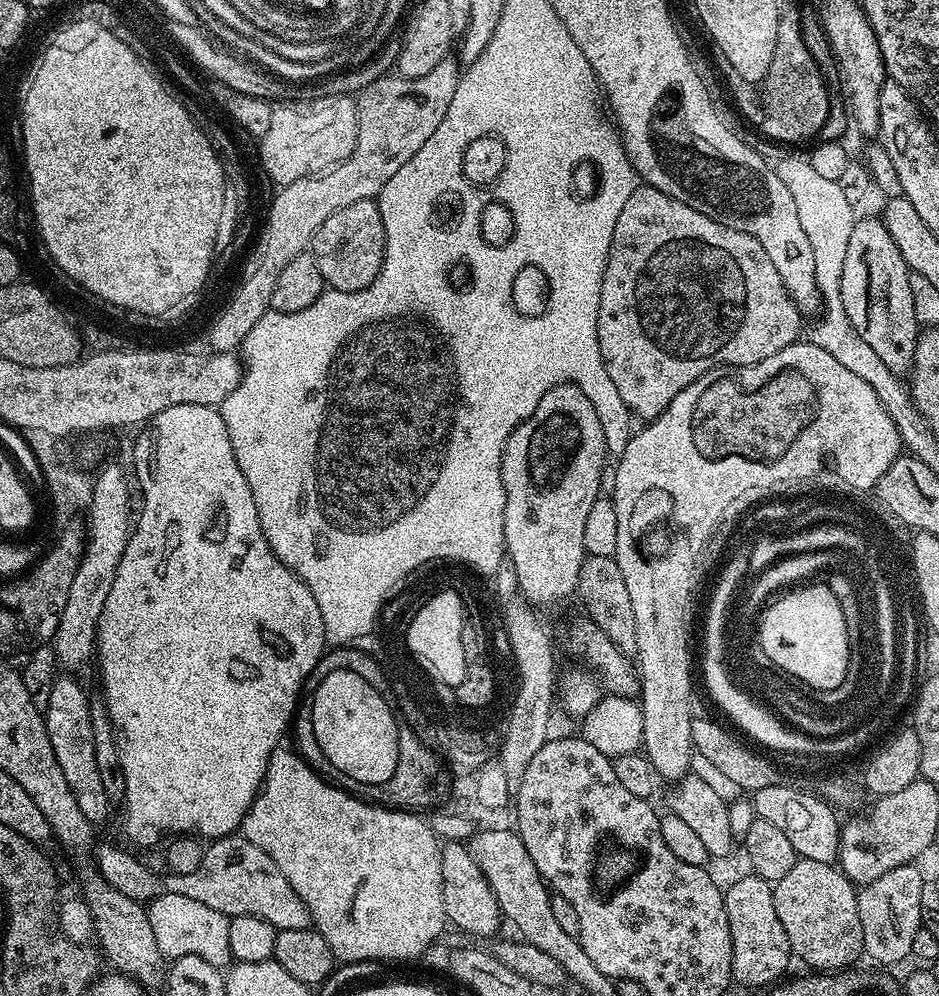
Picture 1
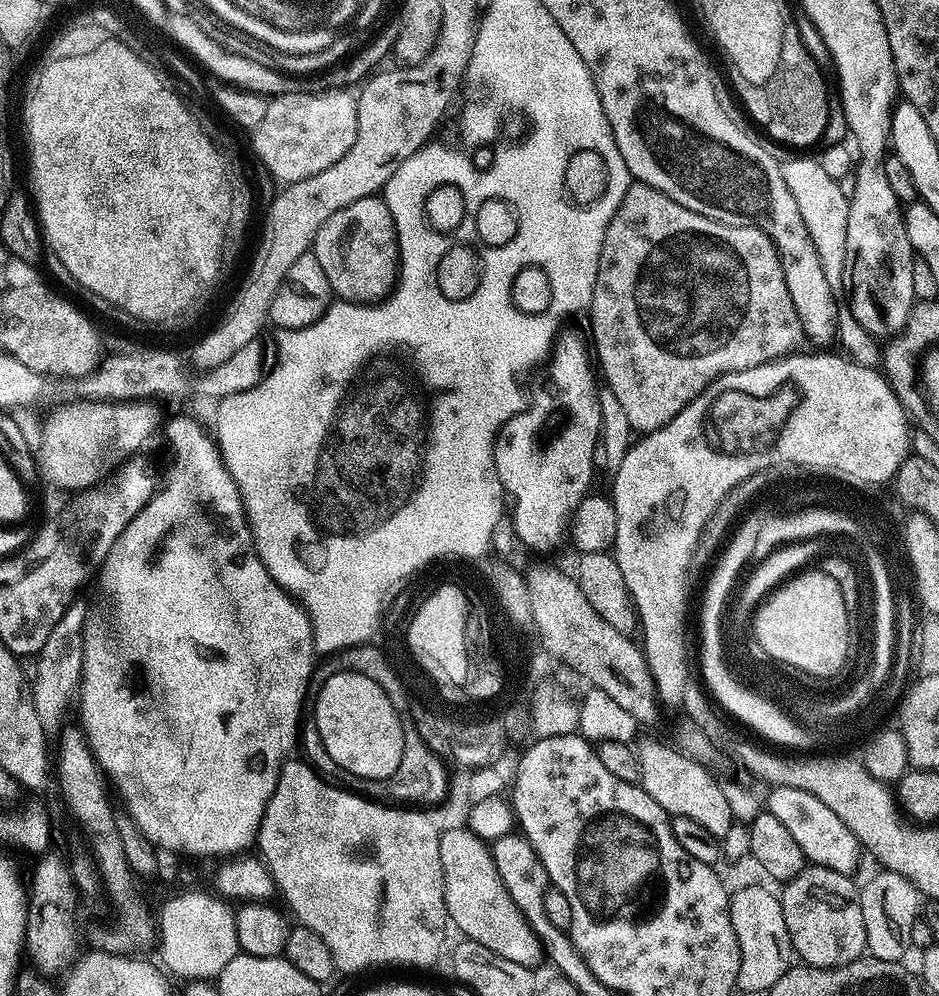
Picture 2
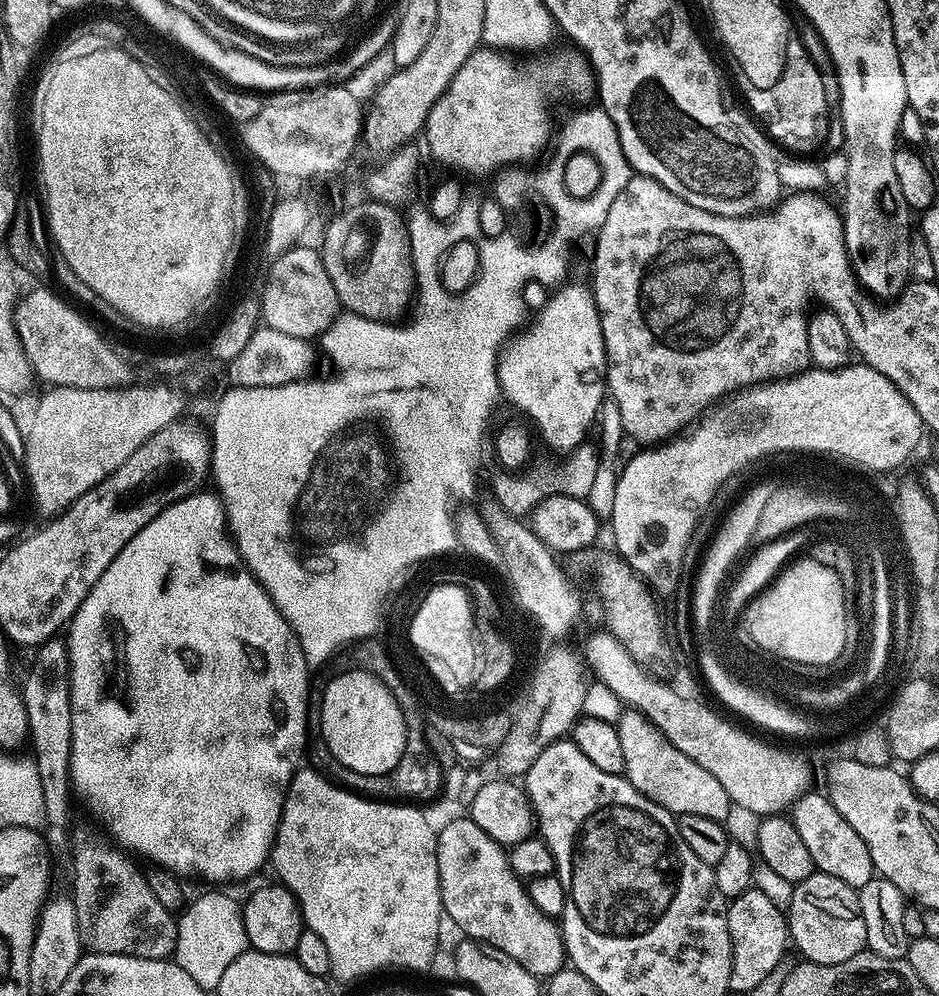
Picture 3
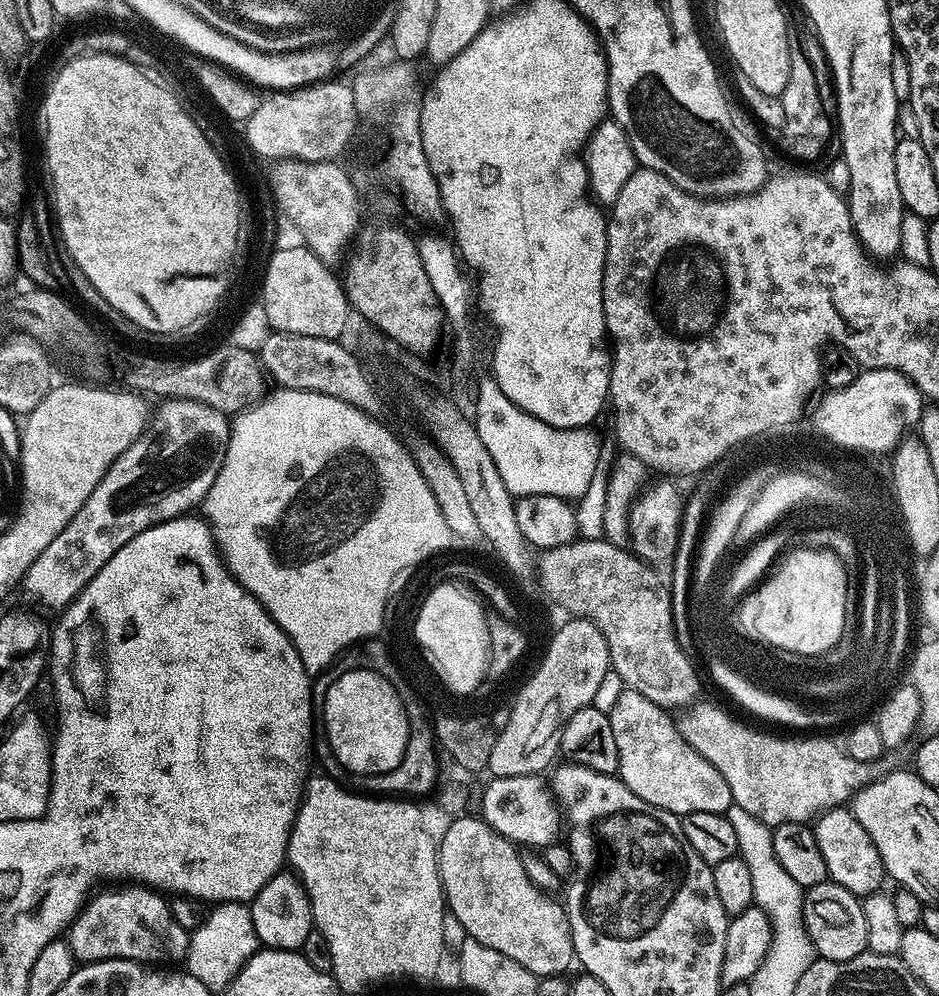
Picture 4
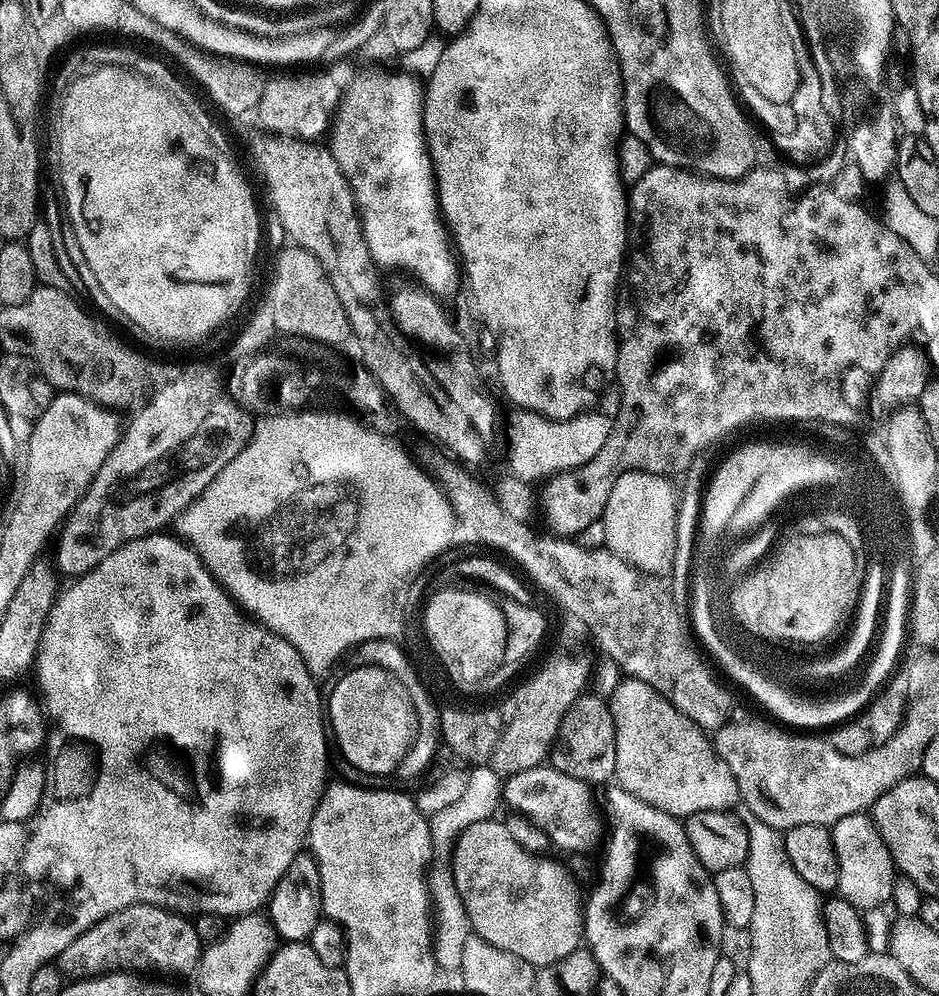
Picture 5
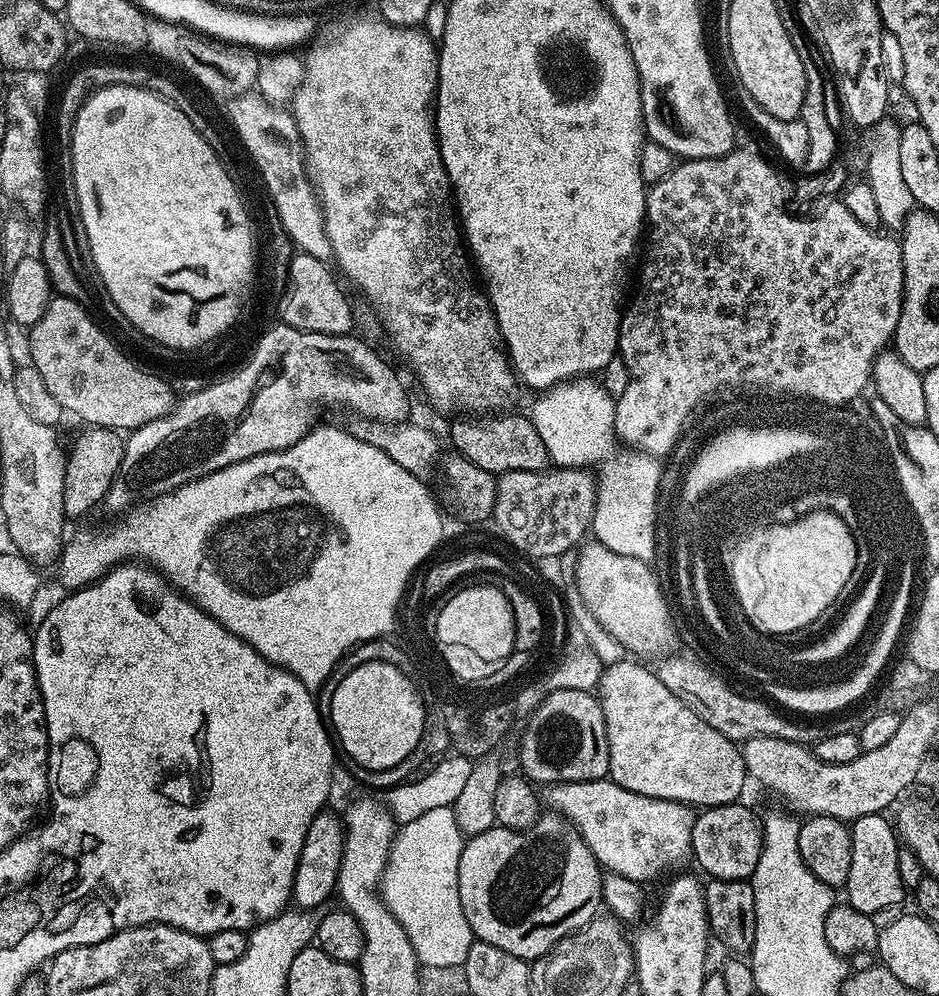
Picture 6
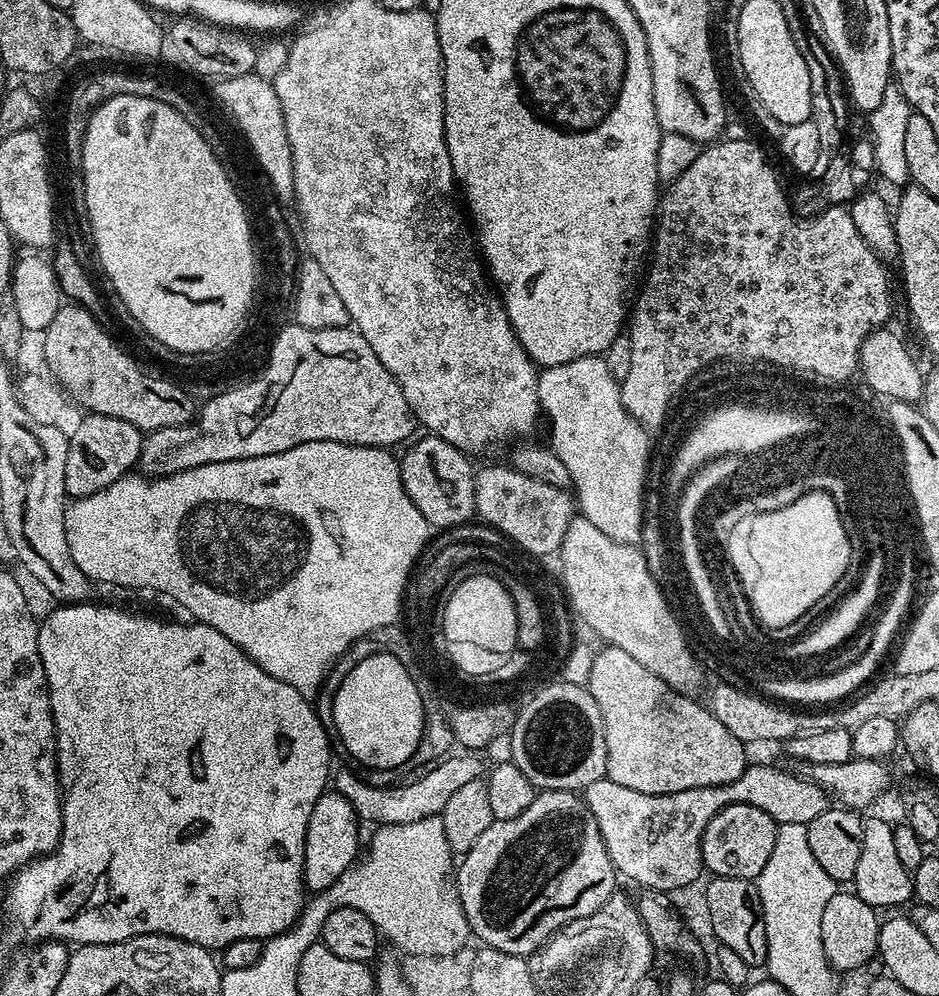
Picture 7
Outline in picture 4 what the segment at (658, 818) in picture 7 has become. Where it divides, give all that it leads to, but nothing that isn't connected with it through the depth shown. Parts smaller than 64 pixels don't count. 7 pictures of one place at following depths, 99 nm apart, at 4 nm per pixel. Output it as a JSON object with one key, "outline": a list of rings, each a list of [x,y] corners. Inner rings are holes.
{"outline":[[[543,775],[515,776],[506,778],[497,776],[489,779],[484,788],[484,798],[480,802],[482,818],[498,834],[511,840],[517,846],[531,846],[543,850],[550,844],[561,839],[560,822],[562,826],[562,808],[549,781]]]}

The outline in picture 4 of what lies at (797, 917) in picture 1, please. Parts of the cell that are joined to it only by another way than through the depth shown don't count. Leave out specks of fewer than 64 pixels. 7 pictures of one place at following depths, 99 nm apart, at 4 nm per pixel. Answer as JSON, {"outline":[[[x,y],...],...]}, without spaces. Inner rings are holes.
{"outline":[[[824,881],[805,891],[804,924],[821,959],[849,961],[867,951],[868,931],[863,903],[841,884]]]}

